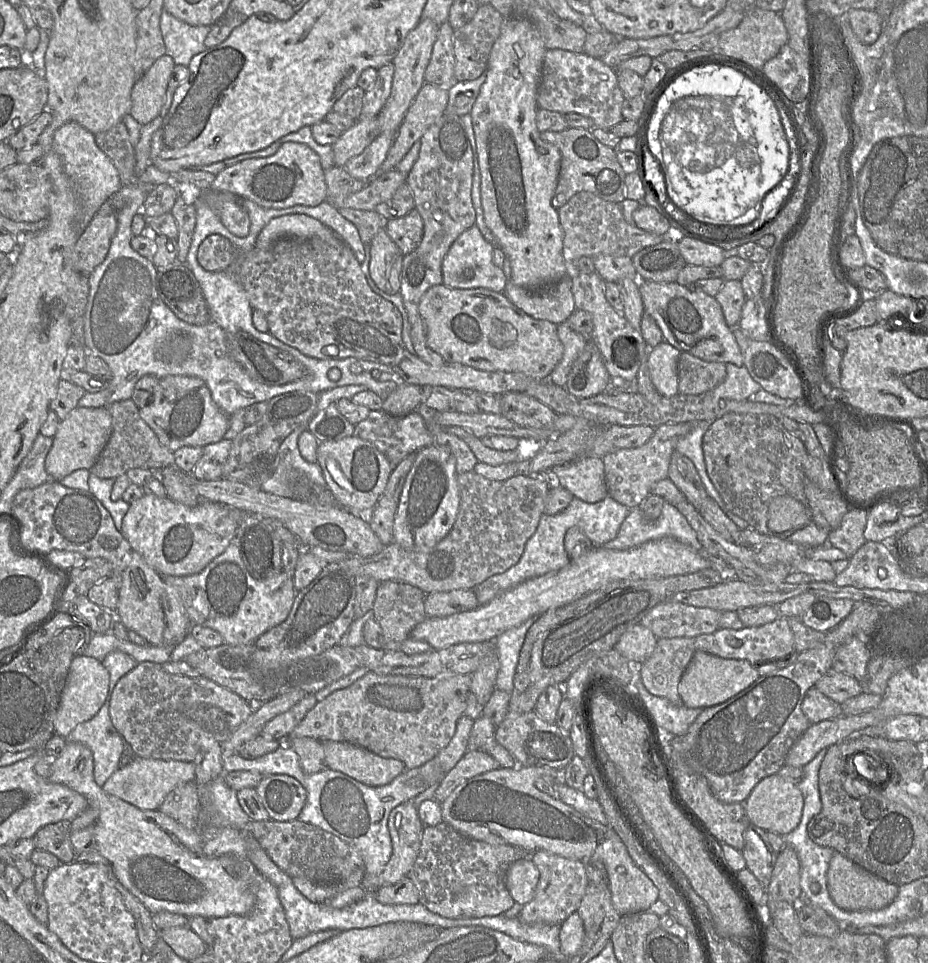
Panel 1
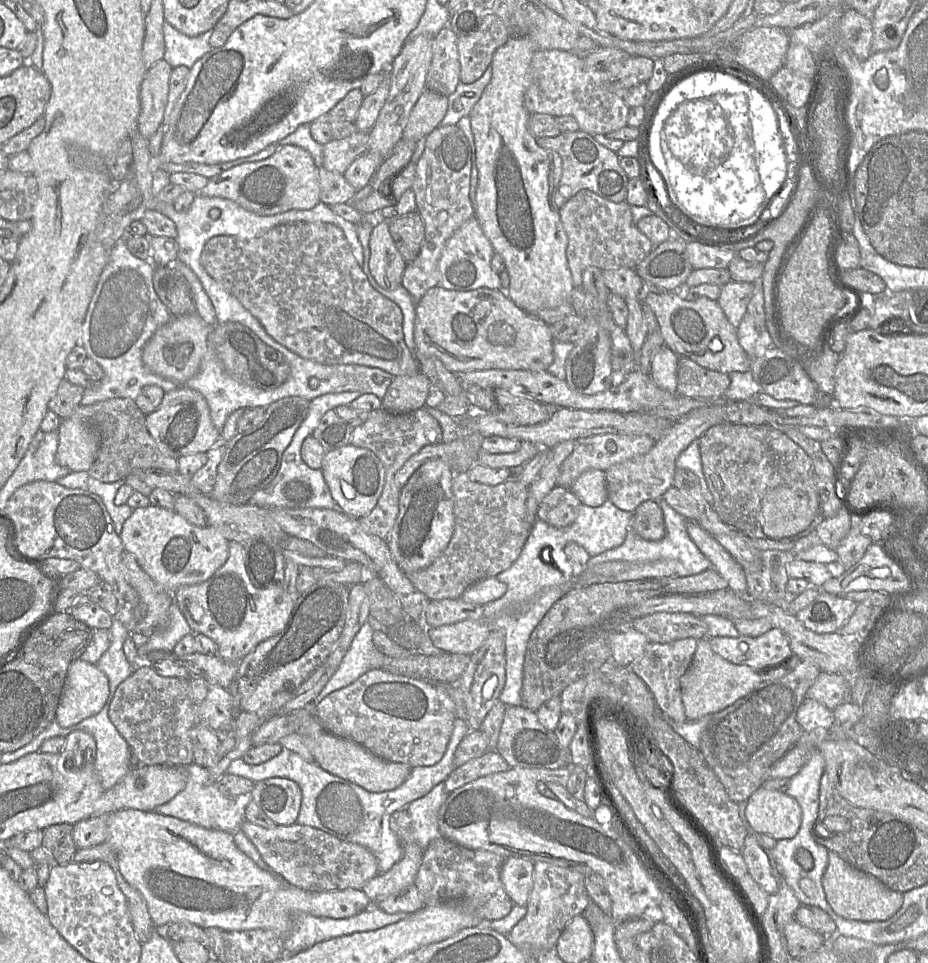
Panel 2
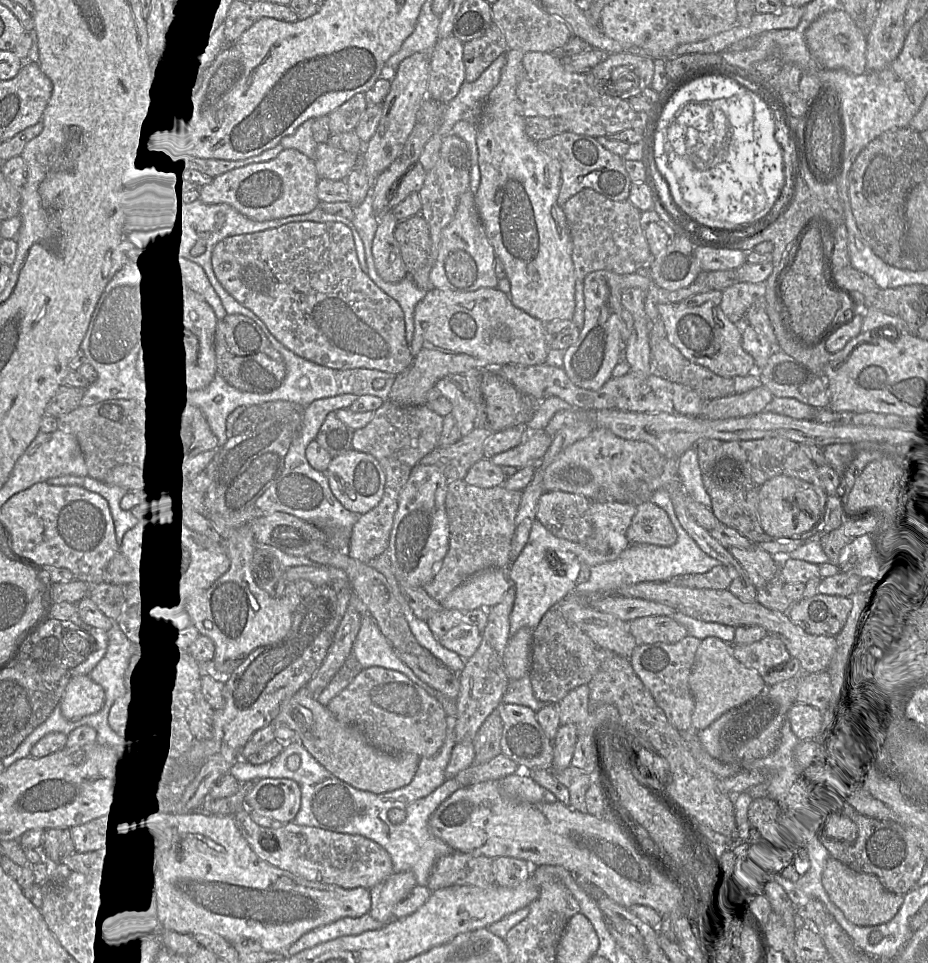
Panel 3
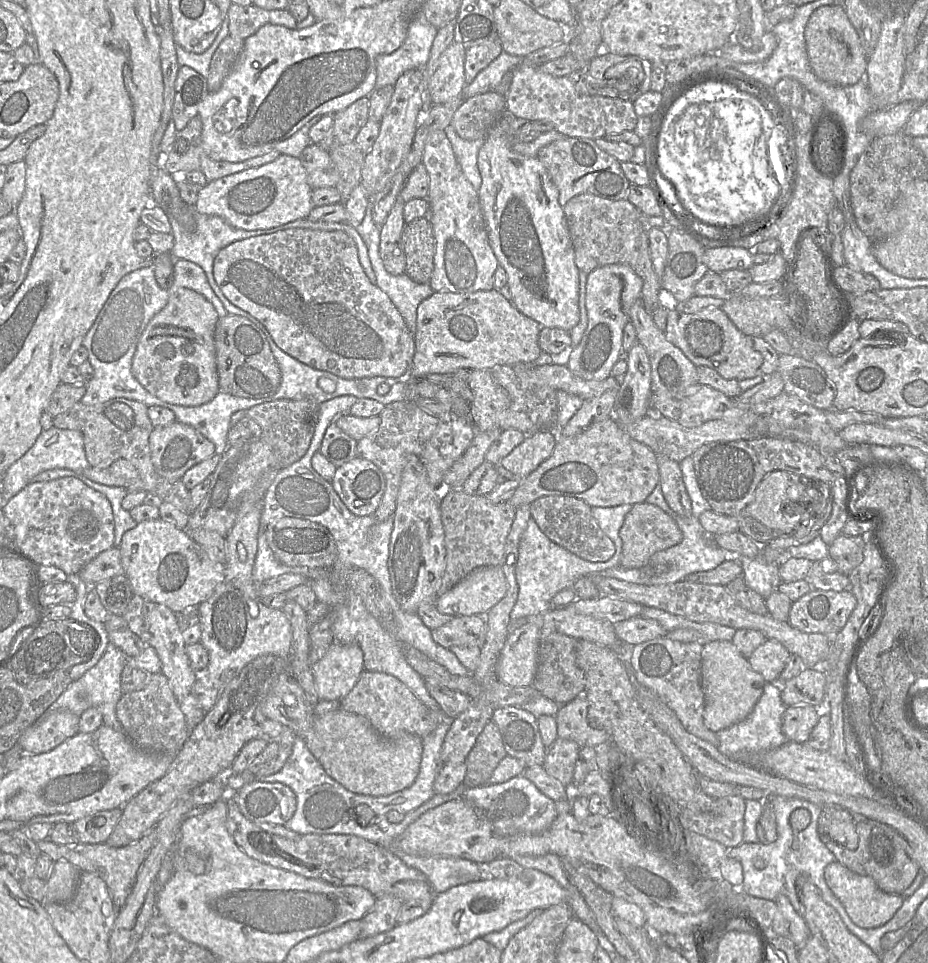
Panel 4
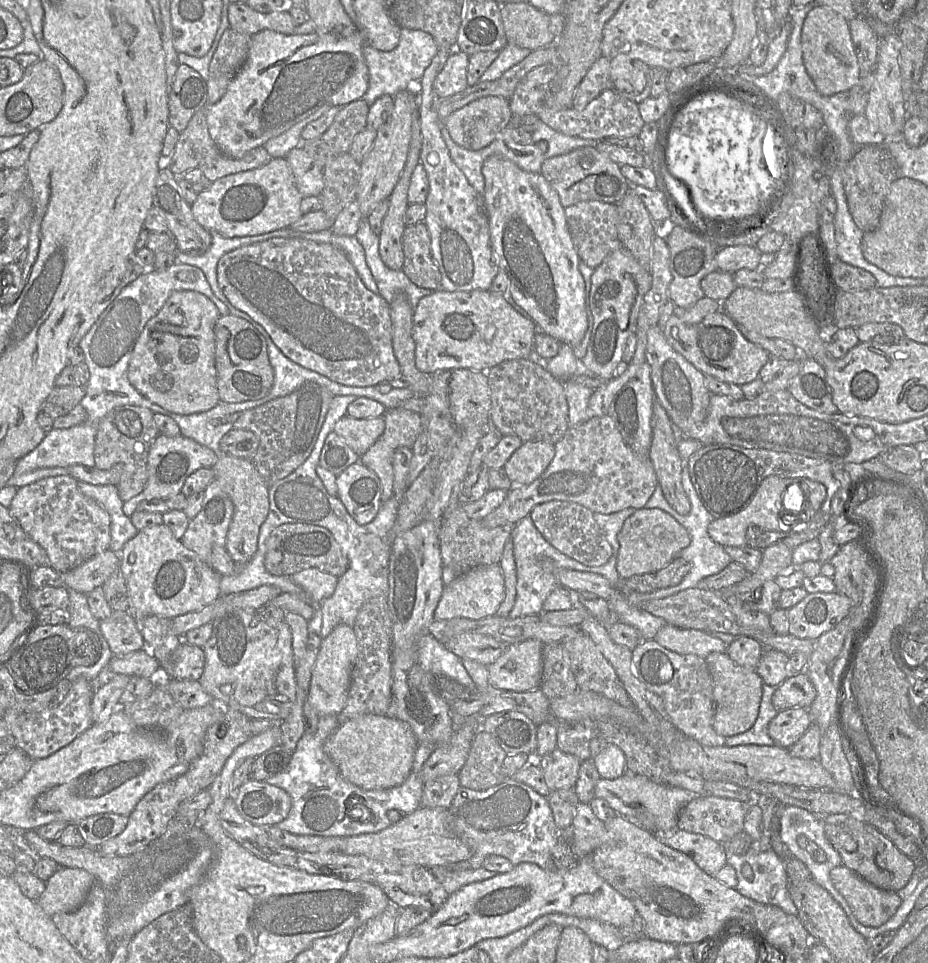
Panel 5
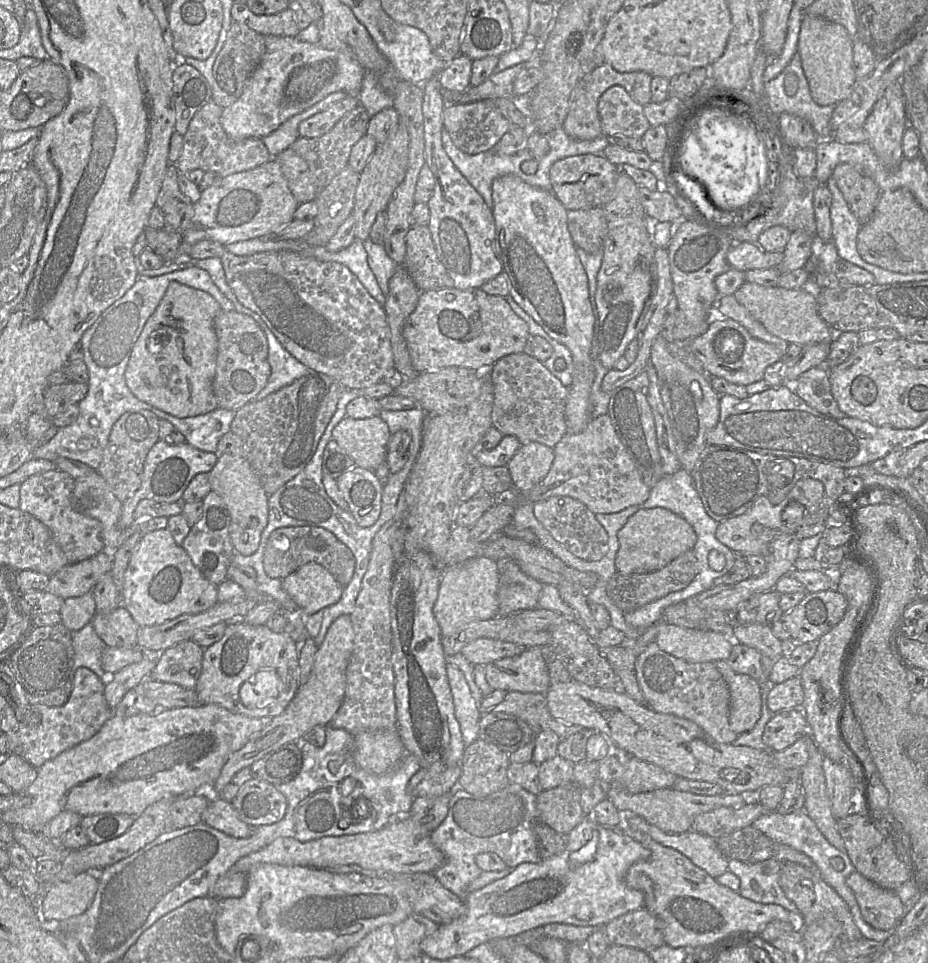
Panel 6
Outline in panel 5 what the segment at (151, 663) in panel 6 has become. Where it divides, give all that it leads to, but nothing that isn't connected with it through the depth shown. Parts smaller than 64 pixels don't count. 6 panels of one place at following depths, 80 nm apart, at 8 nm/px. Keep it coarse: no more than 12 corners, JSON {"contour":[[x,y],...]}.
{"contour":[[115,675],[94,693],[94,724],[105,722],[120,707],[130,677]]}

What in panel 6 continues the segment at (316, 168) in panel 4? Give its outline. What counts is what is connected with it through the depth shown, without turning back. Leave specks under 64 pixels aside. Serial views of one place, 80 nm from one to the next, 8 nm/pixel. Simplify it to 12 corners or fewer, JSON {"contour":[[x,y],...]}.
{"contour":[[288,147],[273,157],[298,204],[315,200],[313,175]]}

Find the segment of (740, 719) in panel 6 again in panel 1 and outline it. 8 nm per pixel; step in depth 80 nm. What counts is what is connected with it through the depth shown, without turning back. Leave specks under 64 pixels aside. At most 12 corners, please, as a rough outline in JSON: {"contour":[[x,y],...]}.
{"contour":[[695,651],[678,693],[688,708],[719,705],[754,683],[747,660]]}

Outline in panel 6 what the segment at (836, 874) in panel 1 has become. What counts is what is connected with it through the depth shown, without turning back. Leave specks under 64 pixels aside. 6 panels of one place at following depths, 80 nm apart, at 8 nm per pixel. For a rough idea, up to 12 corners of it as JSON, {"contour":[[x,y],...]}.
{"contour":[[857,870],[846,879],[863,919],[896,927],[903,903]]}

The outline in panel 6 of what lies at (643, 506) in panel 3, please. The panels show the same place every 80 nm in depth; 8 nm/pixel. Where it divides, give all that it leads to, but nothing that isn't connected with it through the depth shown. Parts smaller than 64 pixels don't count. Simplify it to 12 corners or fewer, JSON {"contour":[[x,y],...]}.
{"contour":[[639,509],[618,531],[618,573],[659,570],[697,541],[683,517]]}

